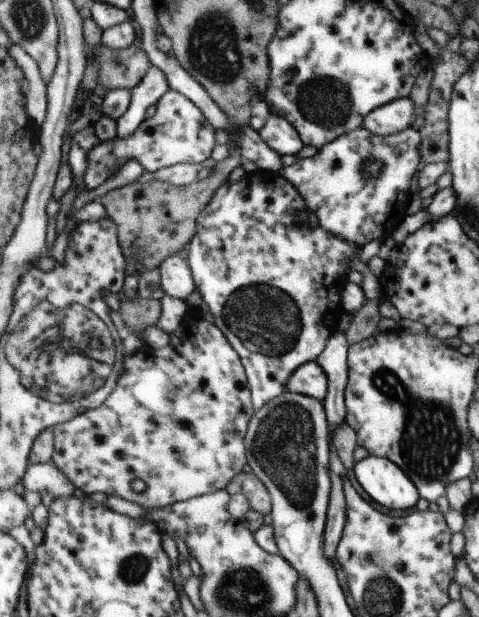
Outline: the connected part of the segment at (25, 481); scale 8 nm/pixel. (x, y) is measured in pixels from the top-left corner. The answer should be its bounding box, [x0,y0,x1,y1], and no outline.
[21,463,74,499]

